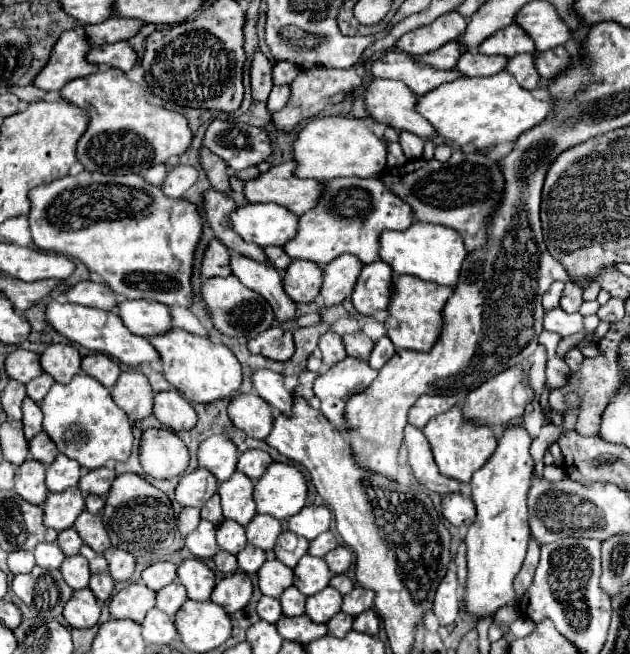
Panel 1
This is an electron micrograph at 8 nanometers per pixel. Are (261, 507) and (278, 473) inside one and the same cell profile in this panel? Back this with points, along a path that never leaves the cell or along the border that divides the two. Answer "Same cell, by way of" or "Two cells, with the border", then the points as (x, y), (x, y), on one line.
Same cell, by way of (269, 504), (287, 476)

